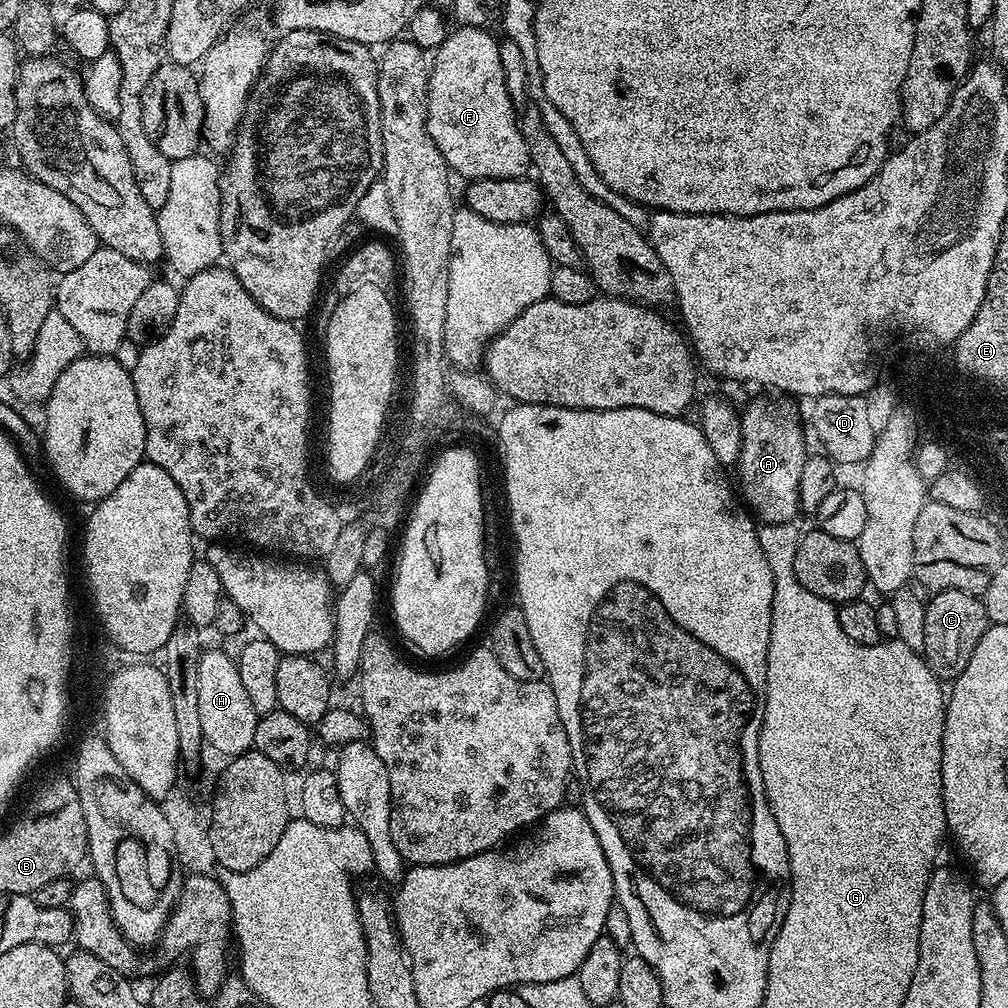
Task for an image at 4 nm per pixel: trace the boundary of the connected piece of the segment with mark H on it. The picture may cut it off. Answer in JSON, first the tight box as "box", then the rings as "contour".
{"box":[198,648,257,758],"contour":[[[212,648],[201,651],[198,662],[198,714],[202,718],[202,734],[209,749],[221,752],[224,758],[241,756],[254,742],[257,715],[250,698],[238,678],[236,661],[230,655]]]}

